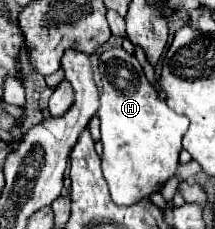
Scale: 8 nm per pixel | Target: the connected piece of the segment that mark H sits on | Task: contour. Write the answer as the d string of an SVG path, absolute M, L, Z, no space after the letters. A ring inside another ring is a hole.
M122 46L110 48L98 56L102 74L100 94L100 130L102 130L102 172L116 204L134 204L148 198L168 178L174 176L182 136L188 130L188 118L172 112L160 100L154 84L144 76L140 62Z

